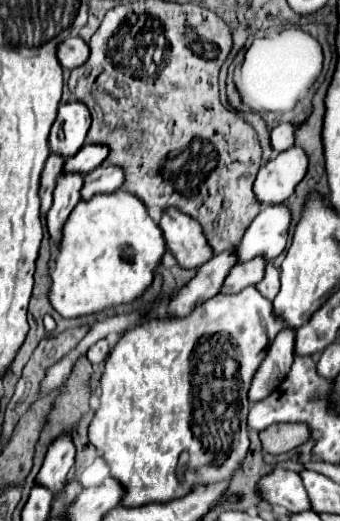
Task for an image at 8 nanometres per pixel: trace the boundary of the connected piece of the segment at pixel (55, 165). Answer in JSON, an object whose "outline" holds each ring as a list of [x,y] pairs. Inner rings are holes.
{"outline":[[[49,155],[45,169],[41,173],[41,215],[47,215],[47,211],[51,209],[53,203],[53,189],[57,185],[61,167],[63,167],[63,159],[57,155]]]}

